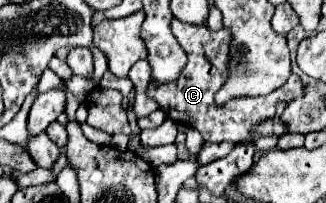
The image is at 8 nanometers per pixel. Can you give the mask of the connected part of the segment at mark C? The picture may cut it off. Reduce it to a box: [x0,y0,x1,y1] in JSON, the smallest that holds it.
[152,19,303,143]

